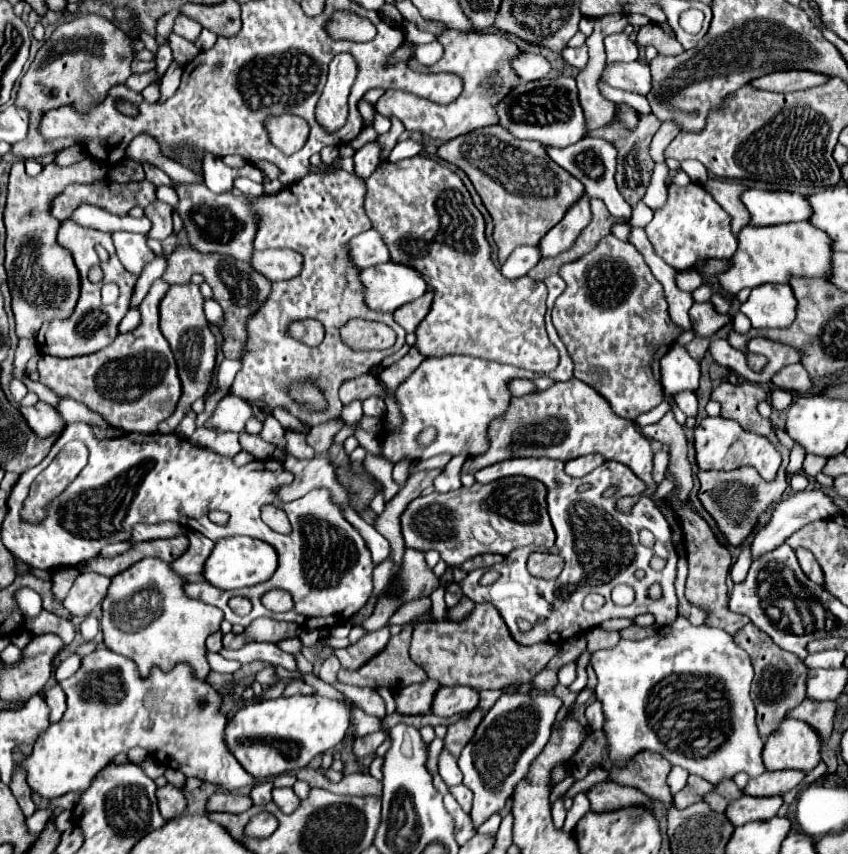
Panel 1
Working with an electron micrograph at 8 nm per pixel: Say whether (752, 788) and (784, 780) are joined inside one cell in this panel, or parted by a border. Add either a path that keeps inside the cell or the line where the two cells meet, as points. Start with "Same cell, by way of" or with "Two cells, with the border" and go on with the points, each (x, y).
Same cell, by way of (768, 782)

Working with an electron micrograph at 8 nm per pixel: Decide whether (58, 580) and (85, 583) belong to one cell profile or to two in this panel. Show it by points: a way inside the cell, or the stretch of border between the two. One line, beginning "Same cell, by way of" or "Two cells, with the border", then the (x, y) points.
Two cells, with the border (62, 600), (64, 600), (64, 598), (67, 596), (67, 593), (69, 593), (69, 591), (71, 590), (73, 581), (80, 575), (80, 572)

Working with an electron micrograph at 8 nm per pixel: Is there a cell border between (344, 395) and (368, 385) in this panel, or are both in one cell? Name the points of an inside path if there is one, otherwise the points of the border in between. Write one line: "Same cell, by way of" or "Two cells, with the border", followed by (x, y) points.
Same cell, by way of (358, 392)

